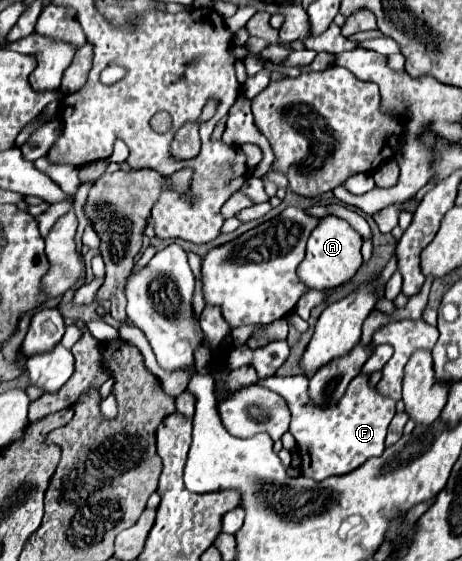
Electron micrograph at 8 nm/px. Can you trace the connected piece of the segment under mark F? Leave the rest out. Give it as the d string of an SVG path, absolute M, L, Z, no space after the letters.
M359 374L347 386L343 398L335 404L315 404L309 398L305 376L271 376L261 382L269 390L281 394L293 414L289 432L295 436L301 454L301 474L317 482L329 476L343 476L359 468L365 460L381 456L385 450L385 434L391 418L395 416L395 400L381 396L377 388L369 384L369 374Z

